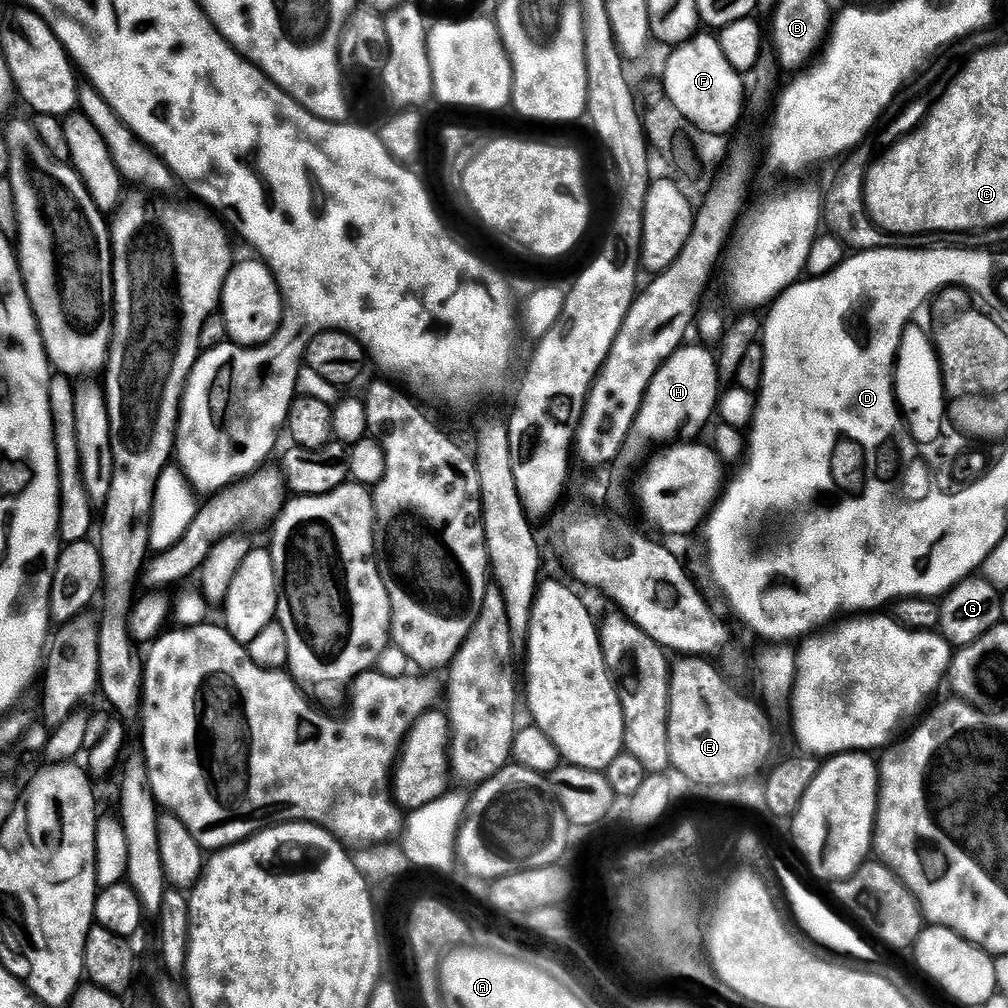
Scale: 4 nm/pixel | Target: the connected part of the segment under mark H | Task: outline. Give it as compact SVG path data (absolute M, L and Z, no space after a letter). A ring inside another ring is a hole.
M685 343L654 374L638 410L636 436L640 435L644 440L664 440L660 442L672 442L679 437L681 441L692 442L699 437L696 435L700 431L701 435L713 423L722 391L719 362L713 349L711 352L703 348L708 346L700 344ZM679 432L680 436L676 436Z

